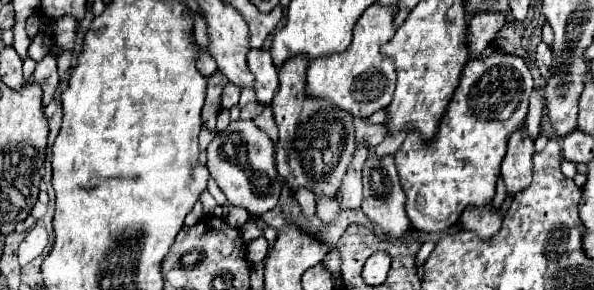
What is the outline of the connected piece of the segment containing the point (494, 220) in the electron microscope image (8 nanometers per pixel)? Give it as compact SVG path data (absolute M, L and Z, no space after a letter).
M489 205L487 207L467 207L461 215L461 227L465 231L477 233L479 239L485 241L499 231L501 215L499 211L493 211Z

